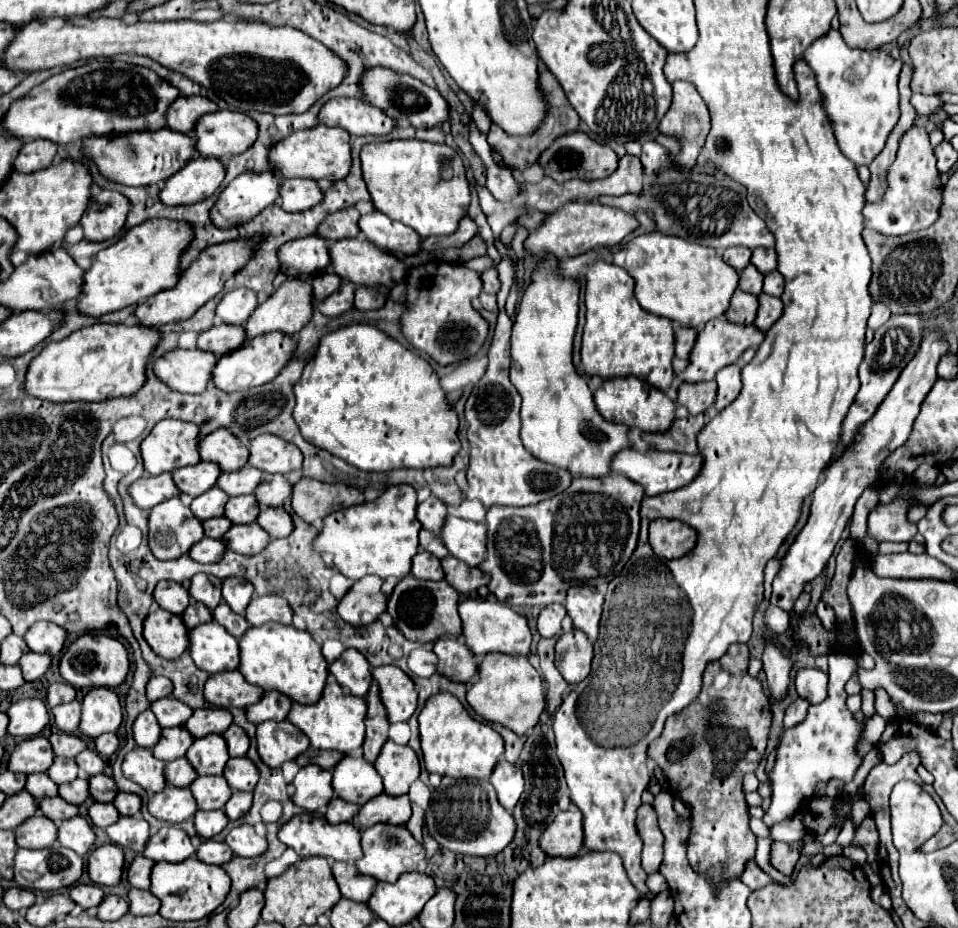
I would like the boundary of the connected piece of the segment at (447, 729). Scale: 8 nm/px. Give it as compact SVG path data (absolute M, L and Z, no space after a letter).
M436 694L428 698L418 716L420 746L424 754L424 766L428 772L450 778L488 778L498 758L504 754L502 736L488 724L482 724L466 712L466 708L452 694Z

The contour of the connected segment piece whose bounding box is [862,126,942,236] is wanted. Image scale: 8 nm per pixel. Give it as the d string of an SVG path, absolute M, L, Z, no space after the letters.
M912 126L900 140L900 148L894 164L888 170L888 192L880 204L866 202L864 226L882 234L908 234L932 226L940 208L940 172L936 168L936 156L930 146L928 132L920 126Z

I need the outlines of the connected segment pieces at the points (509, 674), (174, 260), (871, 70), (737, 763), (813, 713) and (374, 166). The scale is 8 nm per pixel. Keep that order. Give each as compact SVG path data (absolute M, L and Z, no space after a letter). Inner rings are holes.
M500 652L486 654L484 660L478 664L476 676L478 680L468 690L466 700L478 716L482 716L488 722L496 722L510 728L516 736L524 736L530 728L538 724L538 718L546 708L542 692L542 676L528 662L526 656L508 656Z
M146 220L144 224L130 228L116 244L96 254L96 260L84 274L76 310L82 316L100 318L126 306L140 304L164 288L172 288L178 280L180 256L190 240L192 228L188 228L188 224L176 224L176 220Z
M830 30L826 36L816 40L816 44L812 44L812 48L804 54L804 60L816 74L842 154L856 166L868 166L880 154L900 118L898 74L902 70L902 60L894 60L882 50L864 52L850 48L844 44L838 30Z
M732 644L728 652L706 666L704 678L702 678L702 690L698 698L686 706L680 714L670 716L664 724L664 732L660 738L656 738L648 746L648 758L652 758L664 772L670 794L678 800L682 800L690 808L690 846L688 846L688 860L694 872L700 872L704 876L710 876L712 880L732 880L738 878L750 858L754 858L756 852L756 836L750 832L750 814L748 804L744 800L742 792L742 778L746 772L754 772L764 758L770 722L772 722L772 710L770 710L770 698L764 690L764 684L758 678L752 678L748 674L748 646L746 644ZM716 672L728 672L730 680L722 690L714 688L714 676Z
M832 654L830 656L830 686L828 686L828 696L820 704L812 704L808 708L806 718L788 728L782 734L782 744L778 746L778 756L776 756L776 768L772 770L772 804L768 812L764 814L764 824L772 826L786 816L794 814L796 808L800 808L804 802L812 798L814 784L822 780L844 780L850 782L854 772L858 770L862 758L858 756L858 742L864 730L864 722L858 722L854 714L846 706L846 682L856 670L856 660L846 656L846 654Z
M424 140L370 142L362 146L360 164L374 208L414 228L422 238L452 234L468 210L470 182L466 168L458 152L448 144Z

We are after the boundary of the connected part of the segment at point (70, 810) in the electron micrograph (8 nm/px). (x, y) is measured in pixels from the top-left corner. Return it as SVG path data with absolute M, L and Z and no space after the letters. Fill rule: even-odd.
M54 796L54 798L42 798L38 800L38 810L40 814L48 816L50 820L54 820L56 824L60 820L68 820L72 816L78 814L78 808L74 804L68 804L64 800L60 800L60 796Z

